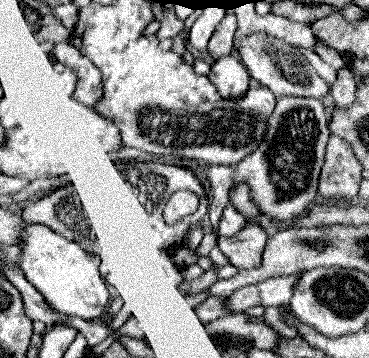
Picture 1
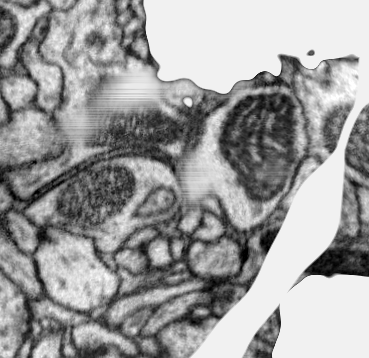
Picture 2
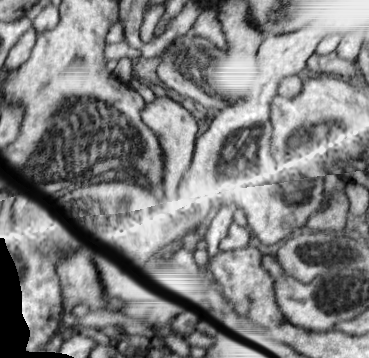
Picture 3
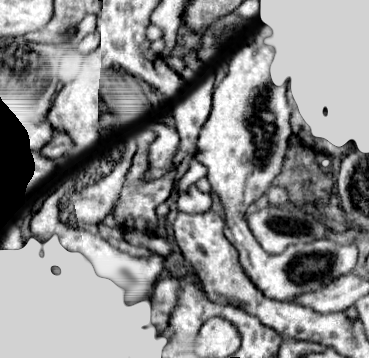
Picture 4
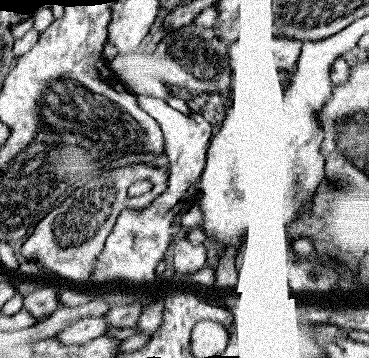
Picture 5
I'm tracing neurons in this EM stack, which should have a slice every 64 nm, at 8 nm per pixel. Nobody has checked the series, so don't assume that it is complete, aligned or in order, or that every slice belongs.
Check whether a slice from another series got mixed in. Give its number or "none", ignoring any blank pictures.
none

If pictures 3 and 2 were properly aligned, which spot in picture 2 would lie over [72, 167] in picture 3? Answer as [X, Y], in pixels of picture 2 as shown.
[99, 135]

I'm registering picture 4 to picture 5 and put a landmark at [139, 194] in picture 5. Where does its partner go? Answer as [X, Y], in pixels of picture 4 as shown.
[150, 139]

